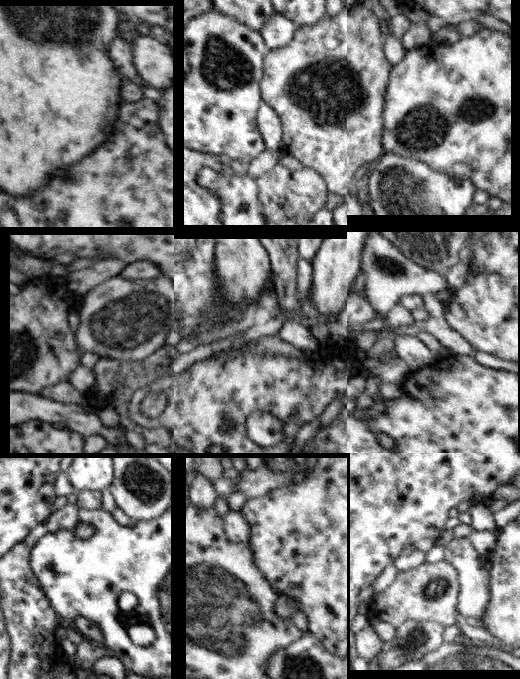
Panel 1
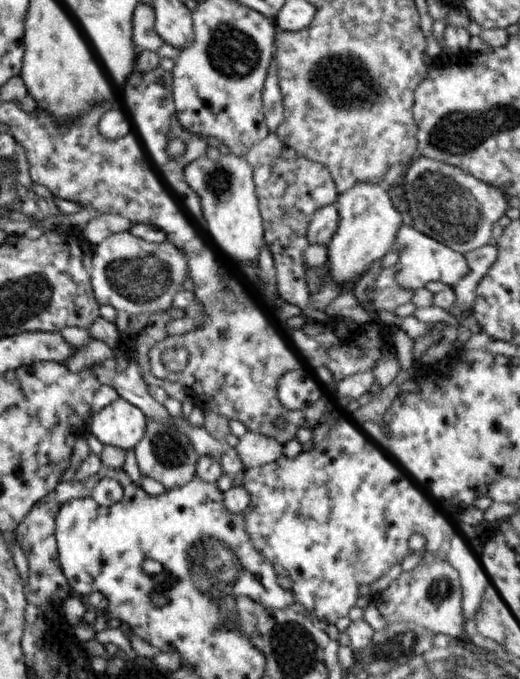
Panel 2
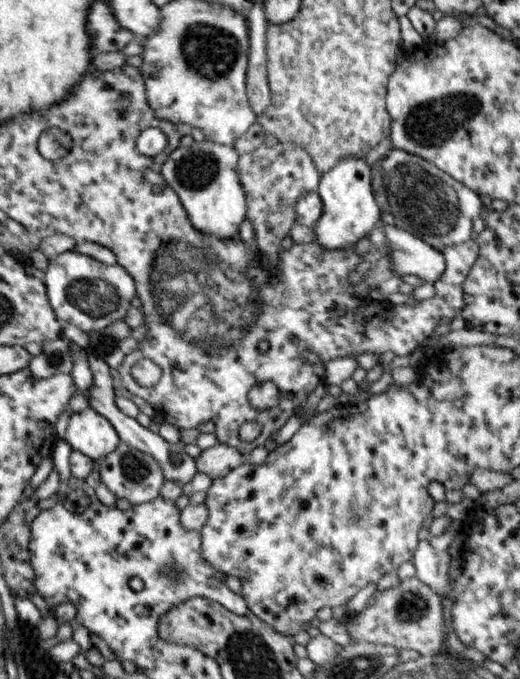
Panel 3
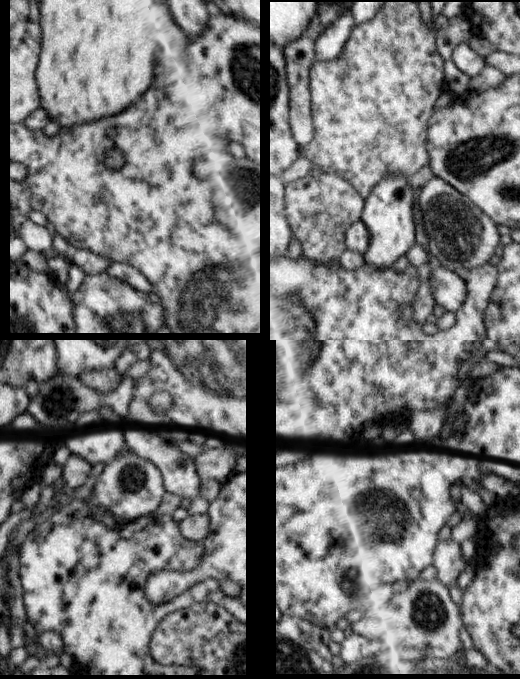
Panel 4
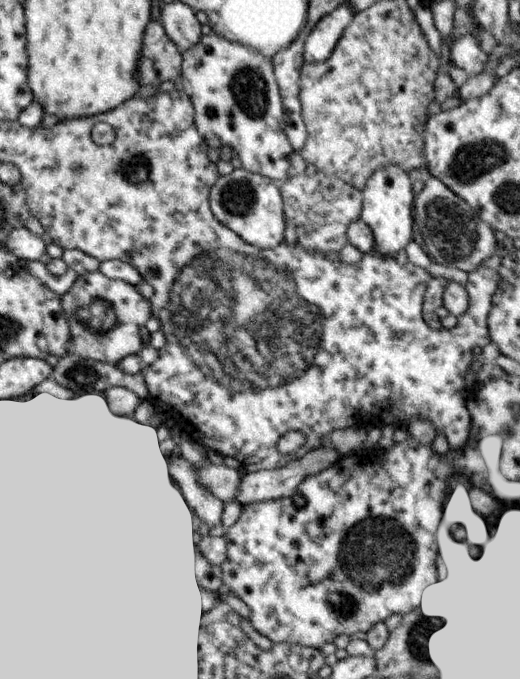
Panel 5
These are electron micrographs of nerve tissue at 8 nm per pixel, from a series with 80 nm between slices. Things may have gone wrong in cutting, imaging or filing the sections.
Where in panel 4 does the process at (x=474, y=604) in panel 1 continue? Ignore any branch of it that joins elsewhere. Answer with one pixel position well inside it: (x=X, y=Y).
(x=448, y=560)

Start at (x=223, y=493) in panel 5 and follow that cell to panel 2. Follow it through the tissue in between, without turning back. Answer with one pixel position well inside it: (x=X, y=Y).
(x=255, y=450)

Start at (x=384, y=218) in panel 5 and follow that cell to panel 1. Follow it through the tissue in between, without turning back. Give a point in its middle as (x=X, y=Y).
(x=339, y=266)

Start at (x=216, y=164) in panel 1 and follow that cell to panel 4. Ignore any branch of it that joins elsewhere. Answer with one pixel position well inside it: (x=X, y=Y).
(x=218, y=358)

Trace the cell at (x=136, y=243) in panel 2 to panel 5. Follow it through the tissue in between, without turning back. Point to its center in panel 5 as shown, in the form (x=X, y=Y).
(x=106, y=315)

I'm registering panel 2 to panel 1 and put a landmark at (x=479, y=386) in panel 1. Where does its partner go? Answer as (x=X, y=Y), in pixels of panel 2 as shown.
(x=486, y=376)

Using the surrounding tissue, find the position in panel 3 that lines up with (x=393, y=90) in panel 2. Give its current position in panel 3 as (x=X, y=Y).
(x=372, y=81)

